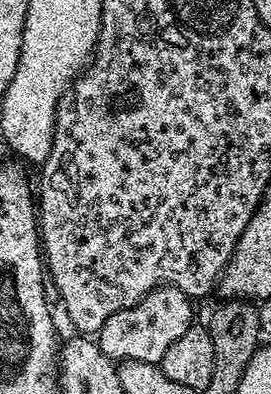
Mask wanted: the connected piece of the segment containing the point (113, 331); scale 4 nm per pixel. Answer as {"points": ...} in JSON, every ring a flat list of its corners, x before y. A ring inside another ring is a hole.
{"points":[[170,286,154,288,145,294,145,298,141,298,141,302,125,310,117,310,117,314,109,314,109,318,105,318,105,326,101,326,97,334,99,348,116,362,136,360,158,364,165,350,169,350,169,346,173,346,173,342,177,342,185,330,193,327,191,304,192,297,181,290]]}

